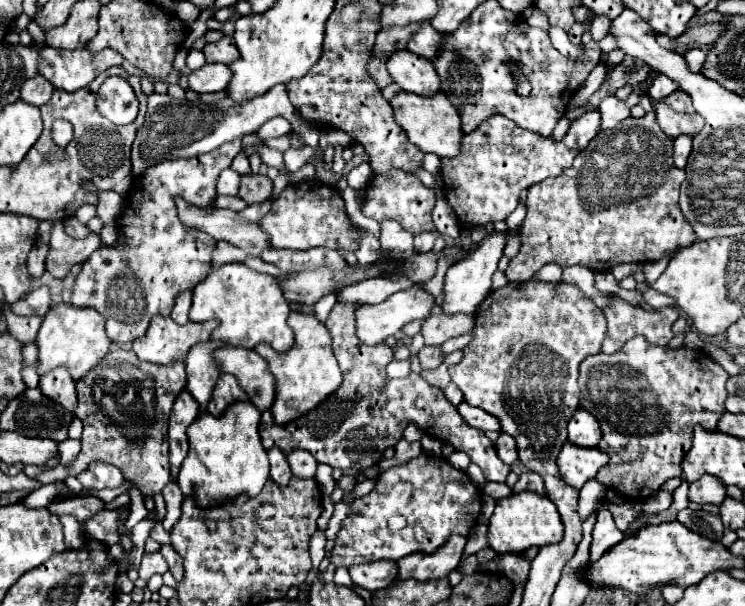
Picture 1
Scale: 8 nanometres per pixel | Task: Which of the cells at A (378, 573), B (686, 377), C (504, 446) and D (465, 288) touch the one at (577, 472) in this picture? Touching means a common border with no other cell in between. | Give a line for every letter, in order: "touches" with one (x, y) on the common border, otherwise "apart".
A: apart
B: touches (607, 460)
C: apart
D: apart

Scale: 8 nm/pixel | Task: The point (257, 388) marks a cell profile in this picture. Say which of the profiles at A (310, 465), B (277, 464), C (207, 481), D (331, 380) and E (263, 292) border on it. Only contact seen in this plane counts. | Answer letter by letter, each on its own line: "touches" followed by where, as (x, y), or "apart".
A: apart
B: apart
C: touches (254, 405)
D: touches (270, 372)
E: touches (238, 346)

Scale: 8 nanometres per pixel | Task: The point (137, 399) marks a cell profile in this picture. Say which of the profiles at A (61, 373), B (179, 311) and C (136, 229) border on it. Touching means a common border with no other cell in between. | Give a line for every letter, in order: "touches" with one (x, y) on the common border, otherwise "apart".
A: touches (76, 397)
B: apart
C: touches (121, 346)

